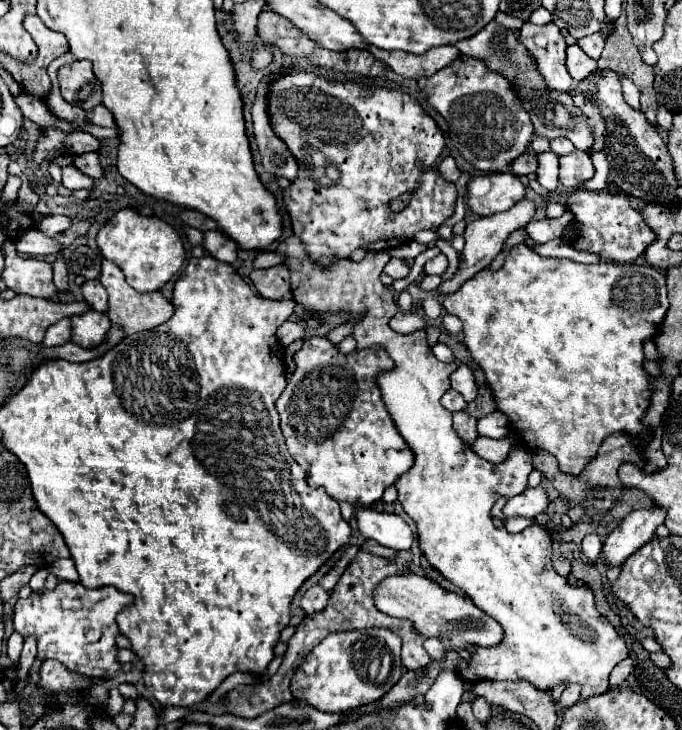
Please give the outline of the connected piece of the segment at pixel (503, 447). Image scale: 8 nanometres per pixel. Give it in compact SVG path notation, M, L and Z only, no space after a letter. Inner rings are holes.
M506 434L500 440L494 440L494 438L476 438L476 442L472 444L472 450L480 458L488 460L490 464L500 464L510 454L510 446L512 446L512 438L508 438L508 434Z

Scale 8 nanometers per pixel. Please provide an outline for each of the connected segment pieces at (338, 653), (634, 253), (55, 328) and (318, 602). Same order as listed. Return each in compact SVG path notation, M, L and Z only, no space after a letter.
M368 628L368 630L352 630L330 634L324 638L302 662L292 678L292 694L294 698L306 700L310 706L322 712L346 712L350 708L358 708L362 704L370 704L382 698L402 676L400 664L400 638L384 628Z
M578 190L570 194L566 204L568 204L568 210L574 212L576 220L584 224L580 238L574 242L576 250L596 252L604 260L624 264L642 256L646 246L656 238L648 228L648 224L642 220L636 206L632 206L632 200L628 196L622 196L622 194L612 196L608 190L598 190L598 192Z
M64 318L46 330L44 346L60 346L66 344L68 340L70 340L70 320Z
M316 584L316 586L308 588L306 594L302 596L300 608L302 608L306 614L316 614L318 610L322 610L322 608L326 606L326 602L328 602L328 592L326 592L320 584Z

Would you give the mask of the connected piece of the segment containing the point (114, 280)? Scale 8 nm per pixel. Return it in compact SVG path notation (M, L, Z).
M102 260L102 270L100 270L98 280L104 284L104 288L108 292L108 312L106 314L114 324L124 328L126 336L140 332L140 330L152 330L154 326L166 322L172 316L172 304L164 298L164 294L160 290L154 290L154 292L132 290L132 286L128 286L124 274L110 260Z

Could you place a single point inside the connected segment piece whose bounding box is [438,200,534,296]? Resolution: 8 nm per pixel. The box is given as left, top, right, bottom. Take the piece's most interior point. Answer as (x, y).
(484, 237)

